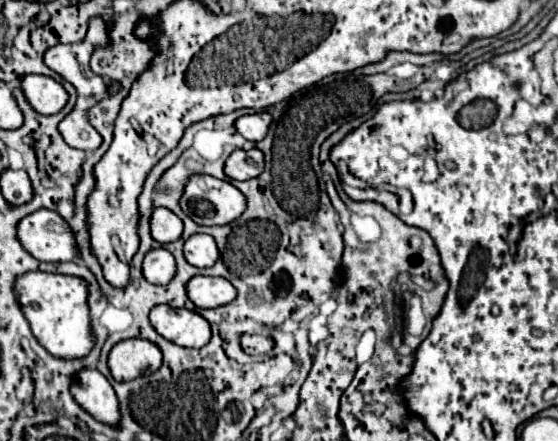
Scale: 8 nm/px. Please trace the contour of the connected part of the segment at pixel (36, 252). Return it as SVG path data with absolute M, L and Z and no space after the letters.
M38 209L22 217L16 225L16 237L20 245L38 261L76 259L70 227L58 213L50 209Z

